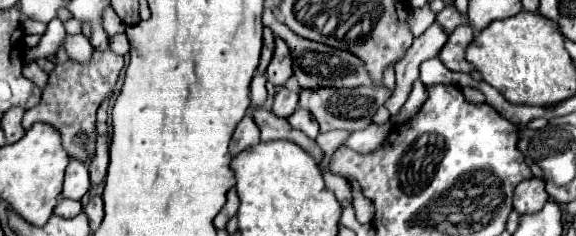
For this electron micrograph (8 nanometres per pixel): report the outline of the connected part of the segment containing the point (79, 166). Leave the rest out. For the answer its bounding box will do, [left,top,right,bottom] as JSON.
[61,159,91,199]

